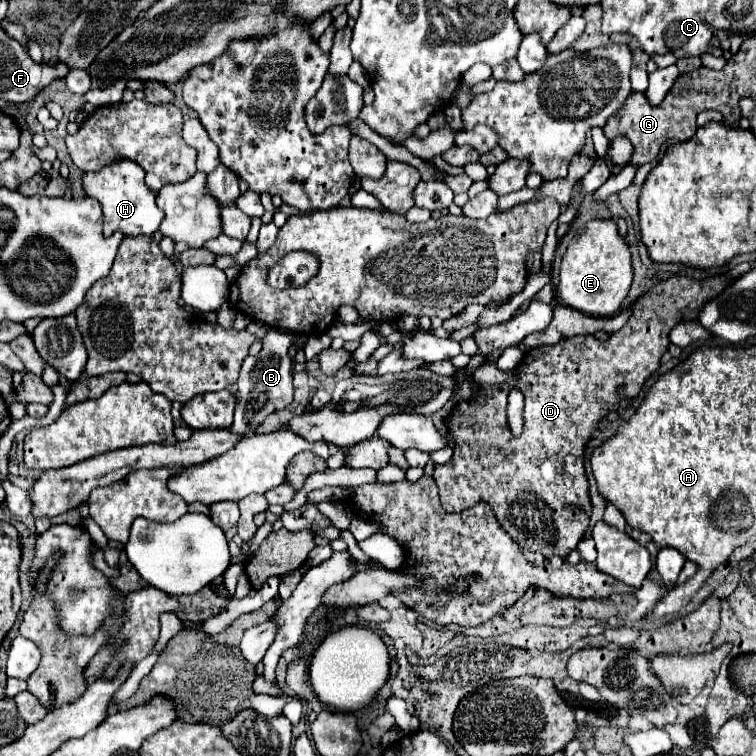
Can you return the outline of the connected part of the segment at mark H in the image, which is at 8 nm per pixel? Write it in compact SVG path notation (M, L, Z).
M120 160L100 172L86 172L84 192L102 204L104 234L122 232L124 236L152 236L164 218L162 210L156 206L156 194L144 184L144 170L132 160Z

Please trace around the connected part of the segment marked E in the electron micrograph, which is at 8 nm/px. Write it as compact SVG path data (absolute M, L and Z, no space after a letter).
M614 220L588 222L568 244L560 264L556 284L556 300L568 308L576 308L588 316L614 316L620 312L632 282L630 250L618 234Z

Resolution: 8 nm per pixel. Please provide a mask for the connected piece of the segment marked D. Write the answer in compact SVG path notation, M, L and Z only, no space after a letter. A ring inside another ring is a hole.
M672 276L660 284L656 284L654 288L650 288L646 294L642 294L634 306L634 312L630 316L630 320L626 322L626 326L622 326L618 332L610 334L610 338L606 342L598 342L594 340L594 336L576 336L572 340L560 340L560 344L552 344L552 346L540 346L540 348L530 348L528 352L524 352L524 358L522 362L512 370L512 372L500 372L500 368L496 368L496 364L480 364L474 372L474 382L478 386L476 394L472 400L466 400L466 402L458 402L454 406L454 410L448 414L446 418L446 428L448 432L452 434L454 438L454 454L452 458L444 464L444 466L434 466L434 480L440 488L440 504L444 506L446 512L462 512L464 508L470 508L474 506L478 500L484 500L492 506L494 514L496 514L496 520L500 522L500 526L514 538L514 542L520 546L520 548L530 548L532 552L540 552L546 560L550 560L552 556L560 556L560 558L566 558L572 550L576 550L578 542L584 538L584 532L588 528L588 518L590 518L590 512L592 512L592 504L590 504L590 498L588 498L588 480L586 480L586 472L584 472L584 446L586 442L590 440L590 434L592 430L596 428L596 422L606 416L610 410L618 410L618 408L624 408L628 406L628 402L640 392L644 380L658 370L660 366L660 356L666 352L670 340L668 340L668 334L670 330L684 322L684 314L686 314L686 320L696 320L698 316L698 310L710 300L714 298L716 294L720 294L724 290L724 286L728 284L728 280L724 280L722 276L712 276L712 278L704 278L702 282L700 280L694 280L694 278L688 278L688 276ZM516 386L520 388L520 392L524 394L524 400L526 400L526 406L524 406L524 430L520 436L514 436L510 426L508 426L508 418L506 418L506 406L508 406L508 390Z

